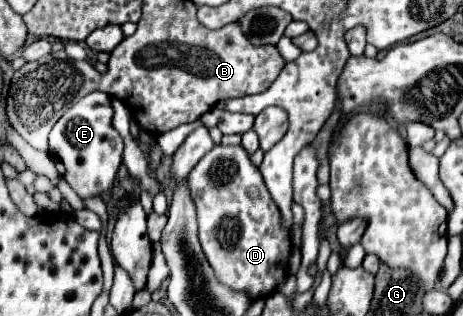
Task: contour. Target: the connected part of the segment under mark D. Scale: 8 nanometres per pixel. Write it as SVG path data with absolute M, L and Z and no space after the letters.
M214 146L188 174L188 190L198 212L198 236L202 250L220 284L248 296L270 296L288 278L288 260L292 254L290 228L282 226L280 210L272 200L260 170L250 162L242 146Z

